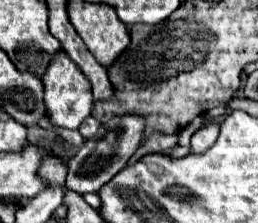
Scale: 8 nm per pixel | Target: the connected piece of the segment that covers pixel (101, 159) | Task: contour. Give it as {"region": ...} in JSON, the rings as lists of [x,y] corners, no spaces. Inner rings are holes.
{"region":[[[138,113],[118,115],[100,125],[98,133],[84,141],[78,153],[68,161],[68,175],[66,175],[66,189],[76,193],[94,193],[98,191],[108,179],[112,179],[120,169],[126,167],[130,157],[138,151],[140,139],[144,133],[144,117]]]}

